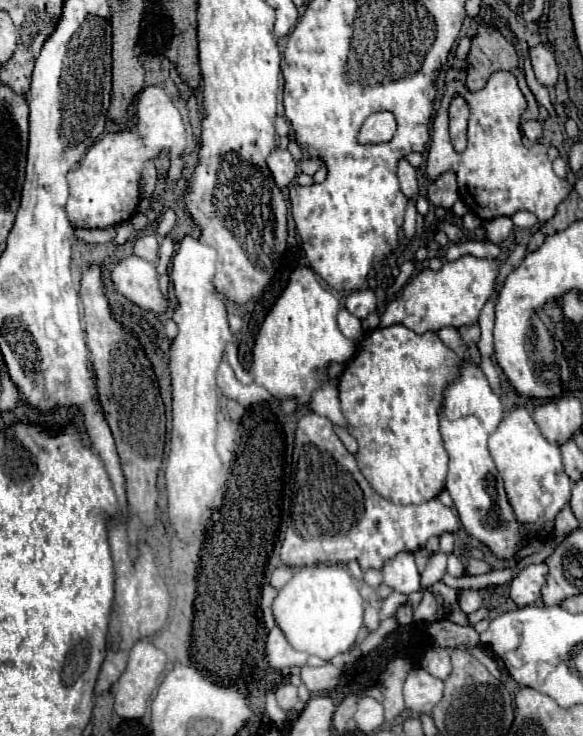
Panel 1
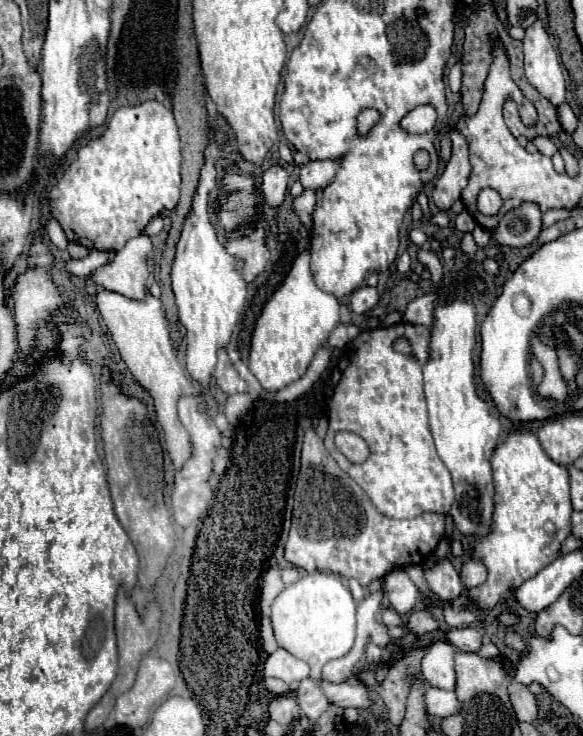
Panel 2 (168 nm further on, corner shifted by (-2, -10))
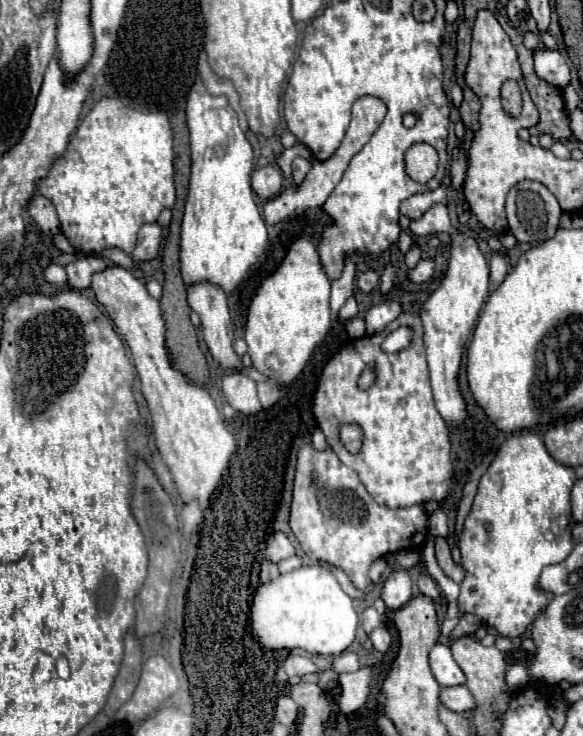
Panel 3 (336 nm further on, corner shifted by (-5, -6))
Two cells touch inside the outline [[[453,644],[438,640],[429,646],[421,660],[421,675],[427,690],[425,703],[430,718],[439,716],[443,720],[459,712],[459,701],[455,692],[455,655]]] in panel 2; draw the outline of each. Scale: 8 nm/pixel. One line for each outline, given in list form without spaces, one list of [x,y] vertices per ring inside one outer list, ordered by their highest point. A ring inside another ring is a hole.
[[[445,639],[429,646],[429,650],[421,660],[421,675],[427,685],[441,690],[455,691],[456,652],[454,645]]]
[[[427,685],[425,703],[432,719],[435,719],[434,716],[439,716],[438,720],[443,720],[459,712],[459,701],[455,691]]]

